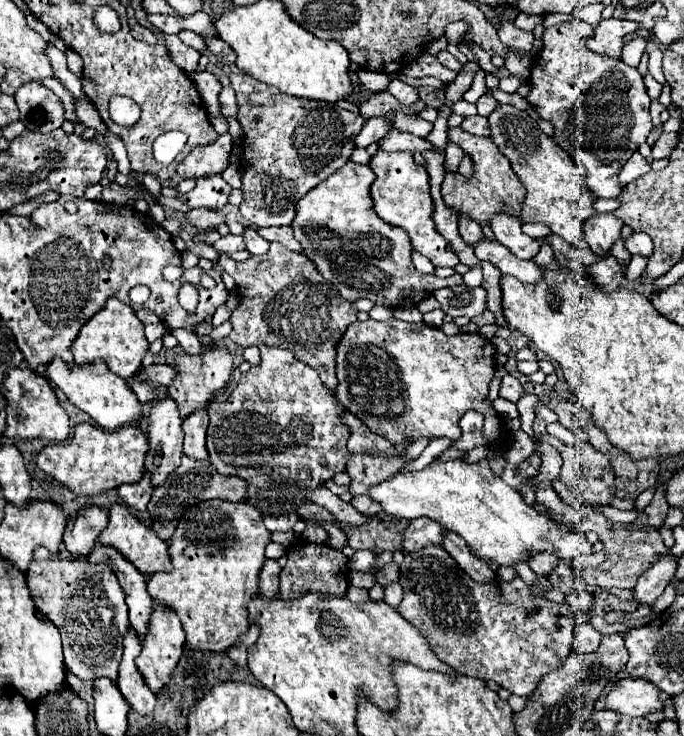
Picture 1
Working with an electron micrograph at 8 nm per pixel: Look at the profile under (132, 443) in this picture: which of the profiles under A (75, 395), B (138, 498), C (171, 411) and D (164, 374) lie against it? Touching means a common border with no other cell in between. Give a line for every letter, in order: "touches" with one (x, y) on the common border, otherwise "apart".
A: touches (116, 428)
B: touches (132, 482)
C: touches (145, 453)
D: apart

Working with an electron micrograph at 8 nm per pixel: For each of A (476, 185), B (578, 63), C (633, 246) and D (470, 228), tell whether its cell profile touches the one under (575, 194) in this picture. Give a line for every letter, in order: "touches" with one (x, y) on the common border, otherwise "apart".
A: touches (513, 172)
B: touches (575, 163)
C: apart
D: apart

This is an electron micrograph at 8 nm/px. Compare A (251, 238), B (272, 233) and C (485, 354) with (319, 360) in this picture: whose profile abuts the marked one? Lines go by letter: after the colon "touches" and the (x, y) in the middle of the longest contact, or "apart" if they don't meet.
A: touches (263, 254)
B: touches (286, 246)
C: touches (336, 356)

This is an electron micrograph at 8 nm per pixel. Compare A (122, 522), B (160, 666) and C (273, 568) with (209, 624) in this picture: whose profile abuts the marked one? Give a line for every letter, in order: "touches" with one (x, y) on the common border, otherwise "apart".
A: touches (171, 564)
B: touches (177, 618)
C: touches (258, 577)

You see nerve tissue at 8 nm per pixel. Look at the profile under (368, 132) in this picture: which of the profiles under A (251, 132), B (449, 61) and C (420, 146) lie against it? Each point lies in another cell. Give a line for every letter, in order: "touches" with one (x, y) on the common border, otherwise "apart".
A: touches (359, 133)
B: apart
C: touches (384, 136)

